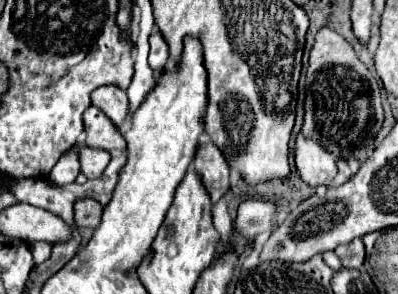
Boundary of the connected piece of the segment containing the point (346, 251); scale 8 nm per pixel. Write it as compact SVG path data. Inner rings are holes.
M361 238L351 240L349 244L339 244L335 248L335 254L341 258L341 264L345 268L361 268L365 262L365 246Z

